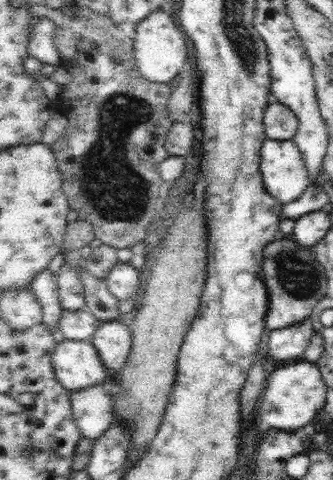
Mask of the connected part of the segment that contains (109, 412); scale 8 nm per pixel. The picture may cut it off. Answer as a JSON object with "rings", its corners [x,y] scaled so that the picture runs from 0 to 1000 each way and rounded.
{"rings":[[[309,798],[213,817],[231,885],[252,910],[297,919],[351,875],[345,827],[321,817]]]}

